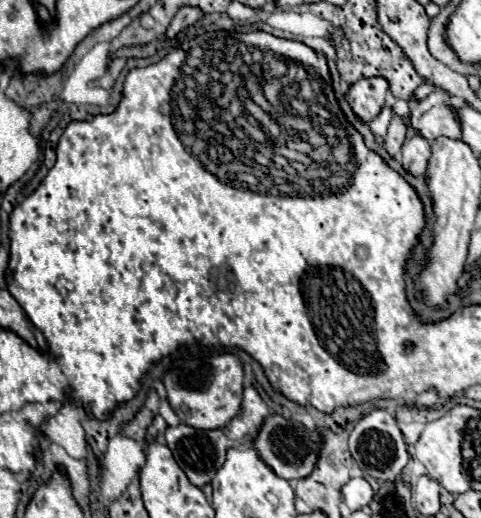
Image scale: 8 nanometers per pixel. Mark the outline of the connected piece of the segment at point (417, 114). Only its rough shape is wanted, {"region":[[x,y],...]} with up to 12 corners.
{"region":[[430,93],[410,107],[408,123],[428,141],[460,139],[454,105]]}

